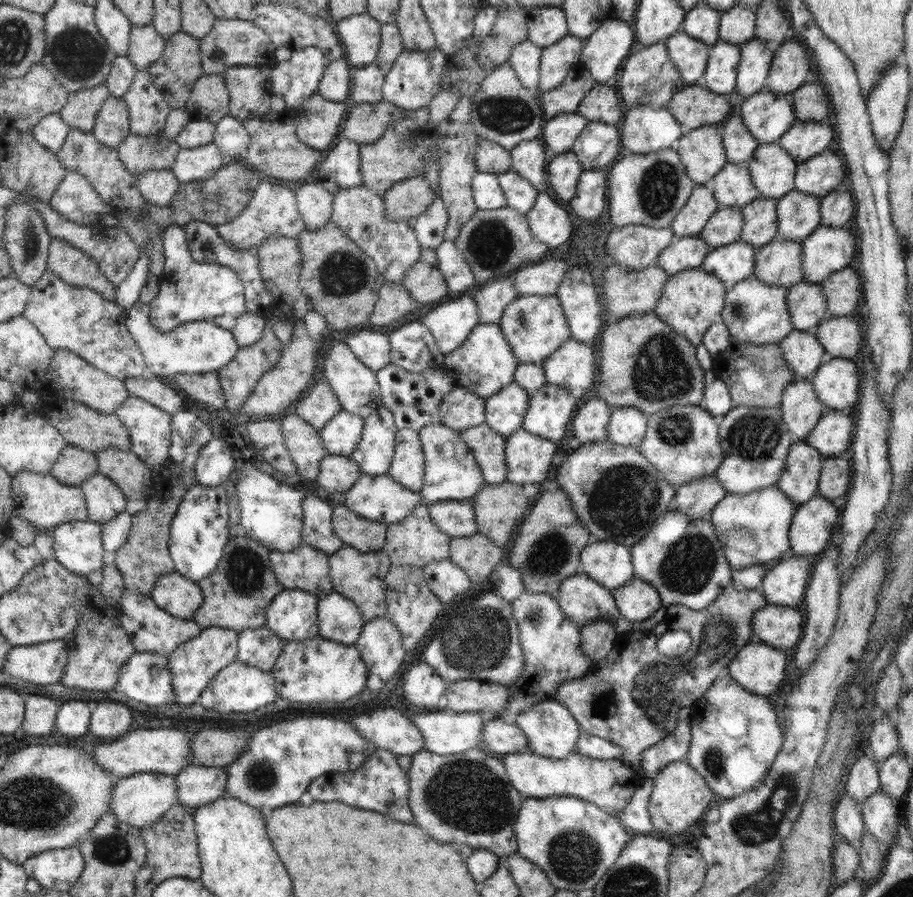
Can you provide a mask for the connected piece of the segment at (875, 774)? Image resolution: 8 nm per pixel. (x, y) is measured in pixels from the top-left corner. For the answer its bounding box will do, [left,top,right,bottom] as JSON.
[844,756,881,805]

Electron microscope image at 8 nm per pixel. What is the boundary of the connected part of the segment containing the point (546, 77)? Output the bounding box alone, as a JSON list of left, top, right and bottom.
[539,34,584,93]

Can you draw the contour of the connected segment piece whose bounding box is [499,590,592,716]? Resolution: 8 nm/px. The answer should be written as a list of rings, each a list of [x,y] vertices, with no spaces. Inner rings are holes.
[[[522,590],[522,596],[512,601],[512,605],[514,605],[514,617],[516,617],[518,629],[520,629],[520,643],[522,643],[522,649],[524,649],[524,670],[522,670],[522,676],[516,680],[516,684],[509,687],[511,691],[510,702],[499,714],[505,710],[510,710],[518,716],[520,711],[532,707],[534,703],[552,698],[556,686],[560,685],[562,681],[579,679],[585,676],[586,672],[590,670],[592,662],[580,650],[579,627],[566,618],[566,614],[562,612],[557,600],[554,600],[550,594],[532,594],[528,590]]]

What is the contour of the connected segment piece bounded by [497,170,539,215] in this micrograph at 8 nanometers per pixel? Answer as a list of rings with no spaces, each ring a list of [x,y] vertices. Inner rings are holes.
[[[512,170],[504,171],[497,175],[507,206],[526,214],[534,206],[538,190],[532,186],[523,176]]]

